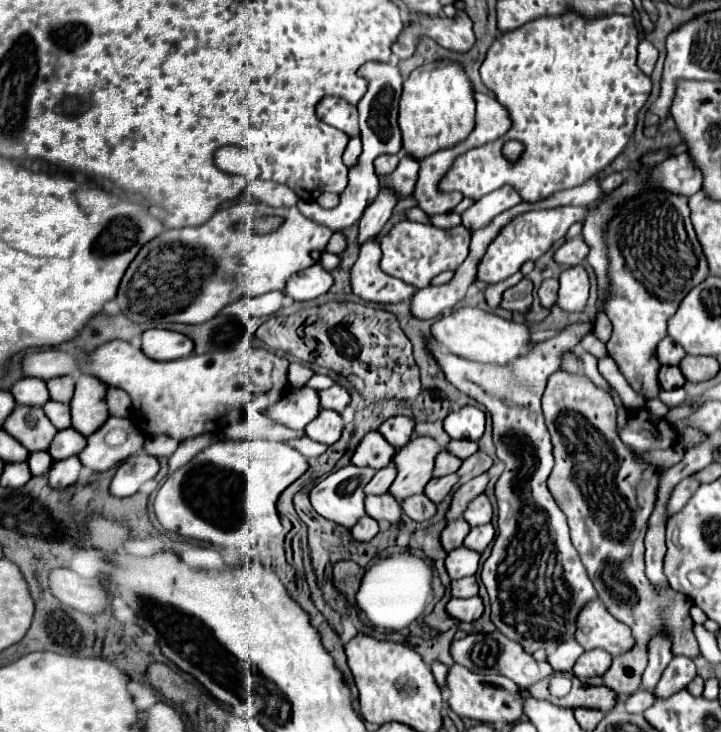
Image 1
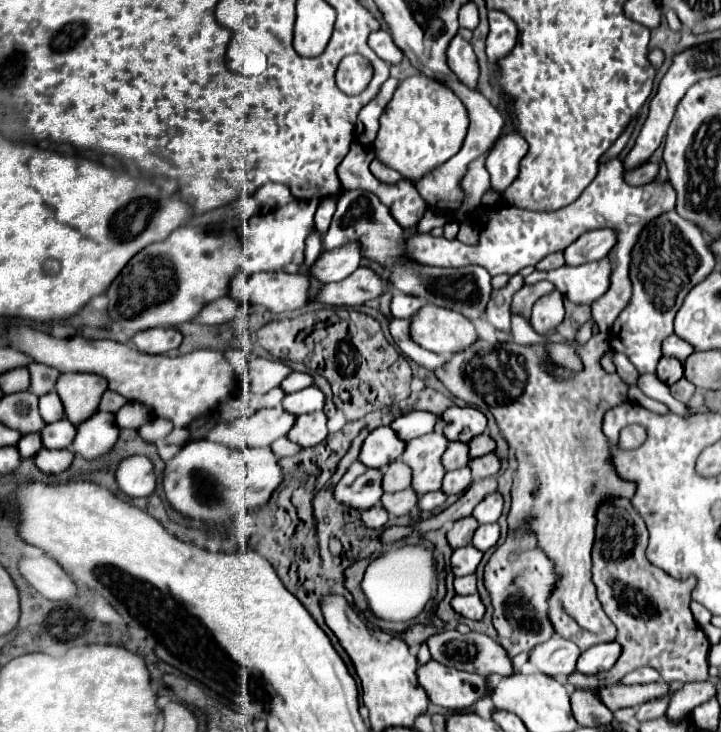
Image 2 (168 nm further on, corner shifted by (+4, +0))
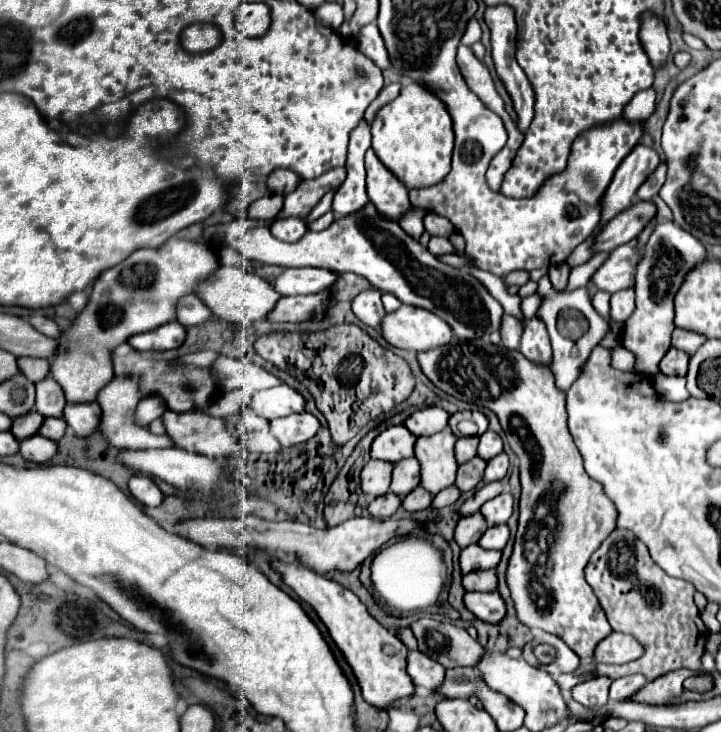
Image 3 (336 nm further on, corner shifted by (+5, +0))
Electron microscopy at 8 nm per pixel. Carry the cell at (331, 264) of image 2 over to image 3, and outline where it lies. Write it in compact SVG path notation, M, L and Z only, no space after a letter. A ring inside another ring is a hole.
M305 267L305 269L285 269L273 281L273 285L285 297L287 295L311 295L311 293L331 287L337 279L339 275L329 269Z

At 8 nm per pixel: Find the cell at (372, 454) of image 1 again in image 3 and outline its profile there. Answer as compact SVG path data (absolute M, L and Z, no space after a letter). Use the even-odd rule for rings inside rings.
M389 427L379 433L371 443L371 459L381 459L389 463L401 461L401 457L413 457L415 437L403 427Z

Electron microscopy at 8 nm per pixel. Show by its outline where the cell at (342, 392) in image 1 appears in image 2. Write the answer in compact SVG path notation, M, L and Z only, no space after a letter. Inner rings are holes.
M310 385L310 387L302 389L302 391L286 395L282 399L282 407L284 407L284 411L294 413L294 415L322 411L322 407L324 407L324 395L322 395L322 391L318 387Z

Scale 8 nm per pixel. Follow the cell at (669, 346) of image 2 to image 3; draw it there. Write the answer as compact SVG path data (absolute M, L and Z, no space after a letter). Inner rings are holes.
M685 329L673 331L673 347L685 351L687 355L693 355L703 343L705 343L703 335L697 335L697 333L691 333L691 331L685 331Z

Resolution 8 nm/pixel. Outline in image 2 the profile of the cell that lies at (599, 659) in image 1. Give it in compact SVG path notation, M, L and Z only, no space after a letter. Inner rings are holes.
M610 641L610 643L600 643L590 647L588 651L584 651L578 659L578 671L582 673L600 673L600 671L608 671L620 657L622 647L618 641Z

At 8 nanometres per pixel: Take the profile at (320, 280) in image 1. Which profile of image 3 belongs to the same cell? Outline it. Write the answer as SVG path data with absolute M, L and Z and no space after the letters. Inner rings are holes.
M219 267L207 281L203 281L197 289L197 295L209 305L209 309L225 321L249 325L251 321L261 321L267 313L273 311L273 305L281 299L281 295L273 289L273 283L267 279L245 271L243 267Z

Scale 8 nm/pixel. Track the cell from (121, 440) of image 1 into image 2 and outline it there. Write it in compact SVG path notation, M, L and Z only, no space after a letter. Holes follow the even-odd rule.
M96 411L92 417L76 427L76 439L72 449L84 459L96 459L114 447L118 433L120 429L114 421L114 415Z

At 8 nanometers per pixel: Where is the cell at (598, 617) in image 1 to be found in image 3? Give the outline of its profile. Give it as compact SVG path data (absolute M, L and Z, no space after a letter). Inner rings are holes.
M453 337L449 345L425 351L417 355L419 365L423 373L429 377L429 381L453 395L459 401L473 403L491 409L507 435L509 447L519 457L519 473L521 473L521 499L519 499L519 527L515 535L515 545L511 559L507 563L507 587L511 591L511 599L515 603L517 617L523 625L531 629L543 629L551 635L561 637L581 659L589 659L593 655L593 649L599 641L603 641L605 635L611 633L611 625L605 617L603 607L599 605L591 585L585 581L585 565L589 563L591 555L597 551L601 541L615 529L617 525L617 507L609 497L605 497L605 491L601 489L601 483L593 481L583 467L583 457L569 433L567 425L567 393L561 391L555 385L555 375L549 365L533 365L533 361L525 359L521 351L505 349L503 345L493 345L485 339L459 339ZM545 563L545 569L541 569L541 581L545 581L545 587L535 579L533 573L537 573L535 567L541 567Z

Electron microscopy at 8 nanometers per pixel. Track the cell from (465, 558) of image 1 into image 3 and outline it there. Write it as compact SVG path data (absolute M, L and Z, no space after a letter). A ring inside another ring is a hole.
M469 545L461 551L459 557L459 567L461 573L471 573L477 569L493 569L501 559L501 551L487 551L479 545Z

